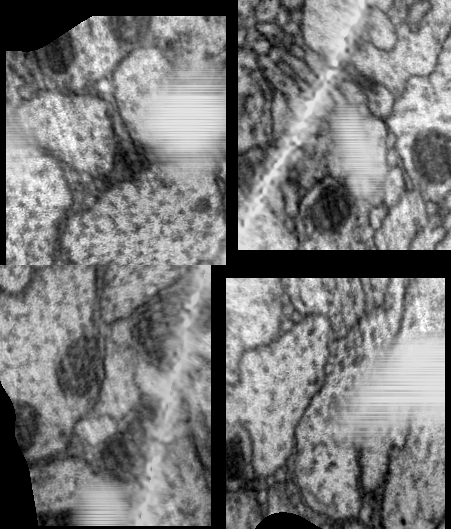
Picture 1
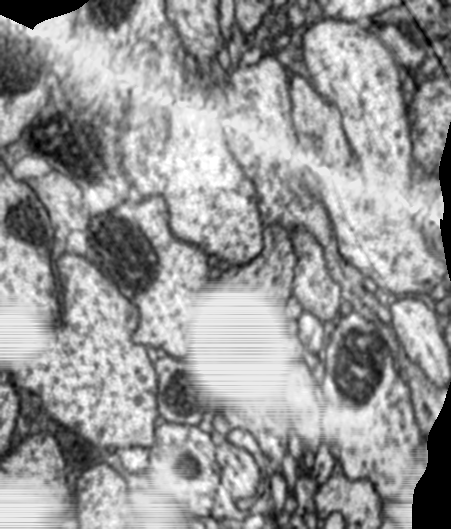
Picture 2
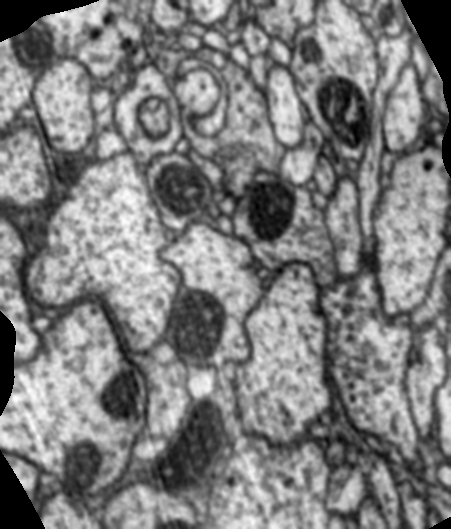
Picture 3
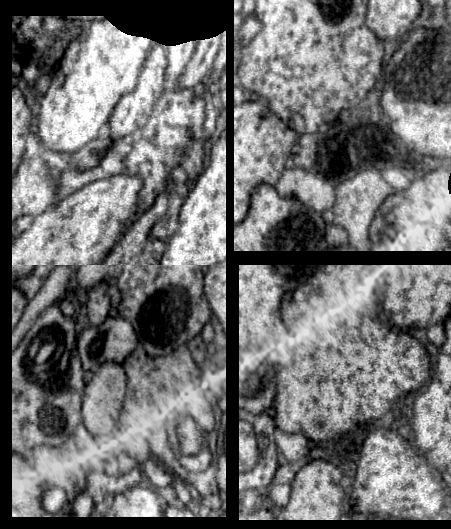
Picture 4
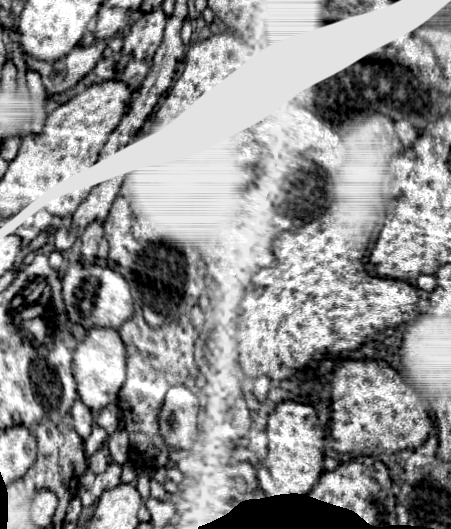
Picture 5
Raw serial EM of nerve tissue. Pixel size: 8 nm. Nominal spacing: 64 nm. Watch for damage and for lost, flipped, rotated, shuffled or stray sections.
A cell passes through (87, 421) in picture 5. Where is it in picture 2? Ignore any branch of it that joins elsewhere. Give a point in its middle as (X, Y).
(322, 466)

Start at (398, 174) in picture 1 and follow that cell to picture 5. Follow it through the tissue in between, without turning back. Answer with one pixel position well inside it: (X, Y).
(94, 233)

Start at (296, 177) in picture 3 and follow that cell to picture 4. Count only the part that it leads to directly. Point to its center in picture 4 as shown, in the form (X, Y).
(112, 343)

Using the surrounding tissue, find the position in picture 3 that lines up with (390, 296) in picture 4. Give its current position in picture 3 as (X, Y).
(100, 322)

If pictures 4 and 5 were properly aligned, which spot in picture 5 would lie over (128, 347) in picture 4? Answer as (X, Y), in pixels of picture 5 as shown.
(125, 306)

